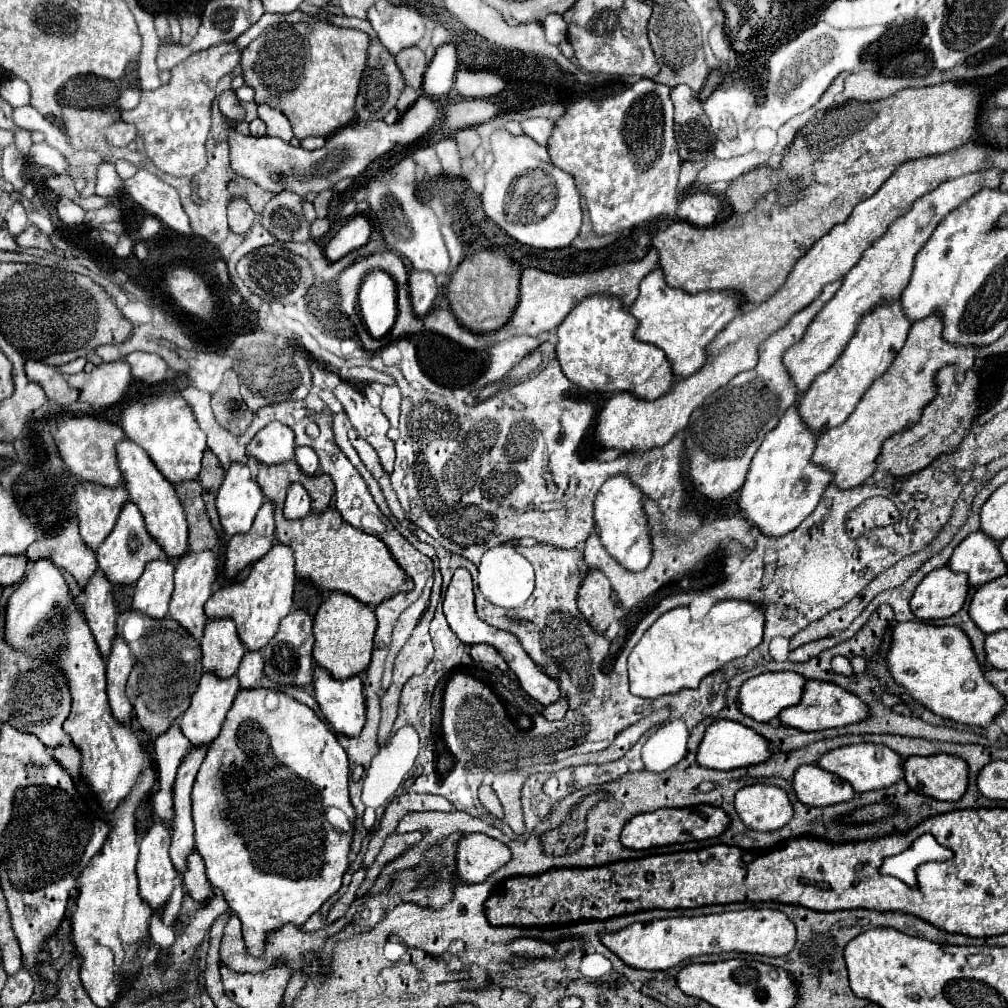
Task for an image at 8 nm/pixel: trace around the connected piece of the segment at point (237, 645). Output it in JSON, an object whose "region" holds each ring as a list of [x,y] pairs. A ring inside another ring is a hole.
{"region":[[[230,619],[208,621],[200,647],[204,671],[214,673],[220,679],[236,675],[240,659],[246,653],[246,647],[236,635],[236,625]]]}

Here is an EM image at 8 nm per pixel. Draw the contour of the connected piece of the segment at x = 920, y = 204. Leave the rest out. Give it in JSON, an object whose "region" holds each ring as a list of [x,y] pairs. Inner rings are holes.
{"region":[[[978,171],[968,173],[956,179],[950,179],[942,185],[938,185],[934,191],[926,193],[926,197],[918,199],[898,221],[894,221],[888,231],[864,253],[862,261],[854,265],[846,277],[838,293],[824,305],[824,309],[814,317],[810,327],[806,329],[804,337],[796,341],[796,345],[790,345],[790,349],[784,353],[782,363],[788,369],[790,377],[794,379],[796,393],[804,393],[810,383],[820,375],[822,371],[828,371],[836,359],[842,355],[842,349],[848,345],[848,339],[854,335],[854,329],[862,315],[866,315],[872,307],[876,307],[880,301],[898,299],[902,291],[906,289],[912,269],[914,269],[914,257],[922,249],[922,245],[930,239],[938,223],[954,209],[958,209],[966,199],[970,199],[974,193],[982,189],[994,189],[1000,185],[1000,173],[998,171]]]}

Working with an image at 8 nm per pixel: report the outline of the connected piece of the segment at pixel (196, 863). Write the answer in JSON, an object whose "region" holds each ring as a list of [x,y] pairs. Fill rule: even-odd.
{"region":[[[192,853],[188,857],[188,871],[182,877],[186,891],[194,901],[206,903],[212,897],[212,885],[206,877],[206,865],[198,853]]]}

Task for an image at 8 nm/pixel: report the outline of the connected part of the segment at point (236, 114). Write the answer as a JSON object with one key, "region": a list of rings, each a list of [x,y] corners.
{"region":[[[226,91],[226,93],[222,93],[222,97],[218,99],[218,103],[220,103],[220,109],[222,109],[222,113],[230,119],[230,121],[244,121],[244,117],[246,117],[246,111],[242,109],[242,105],[240,105],[240,101],[236,99],[236,95],[234,95],[234,91]]]}

